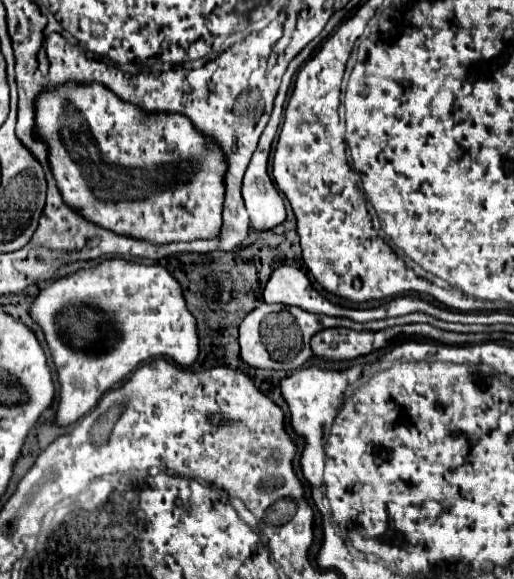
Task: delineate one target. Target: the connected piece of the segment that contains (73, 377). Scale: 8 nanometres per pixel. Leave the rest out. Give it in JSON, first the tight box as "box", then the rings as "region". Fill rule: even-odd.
{"box":[31,258,199,426],"region":[[[115,258],[115,260],[101,262],[97,268],[91,268],[91,270],[87,270],[87,268],[79,270],[73,276],[65,276],[65,278],[53,282],[49,288],[45,288],[37,296],[37,300],[33,302],[31,316],[45,332],[45,340],[49,344],[55,370],[59,374],[61,402],[59,402],[59,410],[57,410],[57,424],[61,424],[61,426],[73,424],[75,420],[85,416],[87,410],[93,410],[97,406],[97,402],[101,400],[101,396],[109,388],[113,388],[115,384],[125,380],[139,364],[155,360],[159,356],[165,356],[165,358],[171,358],[173,362],[177,362],[181,366],[193,366],[197,356],[199,356],[199,336],[197,336],[197,326],[195,326],[197,322],[185,306],[179,282],[159,264],[147,266],[147,264],[125,262],[125,260]],[[69,306],[73,306],[73,308],[97,308],[101,314],[99,322],[111,322],[113,324],[113,328],[117,332],[117,342],[107,352],[101,352],[97,356],[93,356],[91,352],[77,352],[69,344],[61,344],[61,342],[69,342],[67,338],[63,338],[63,334],[59,330],[59,320],[67,312]]]}

